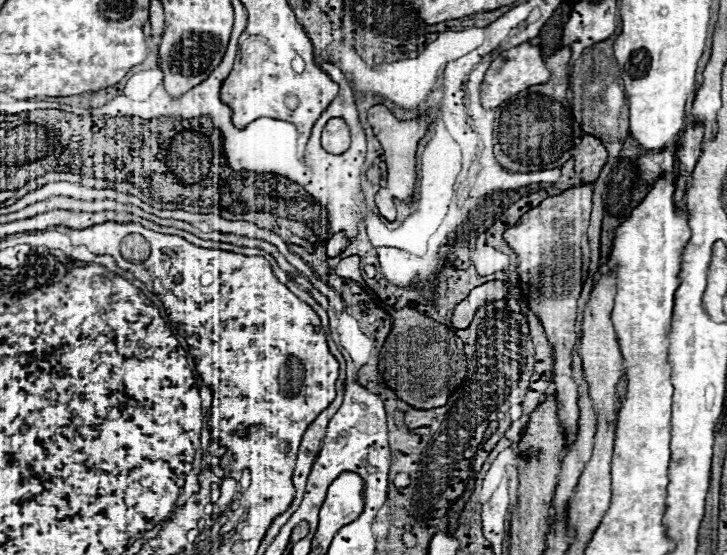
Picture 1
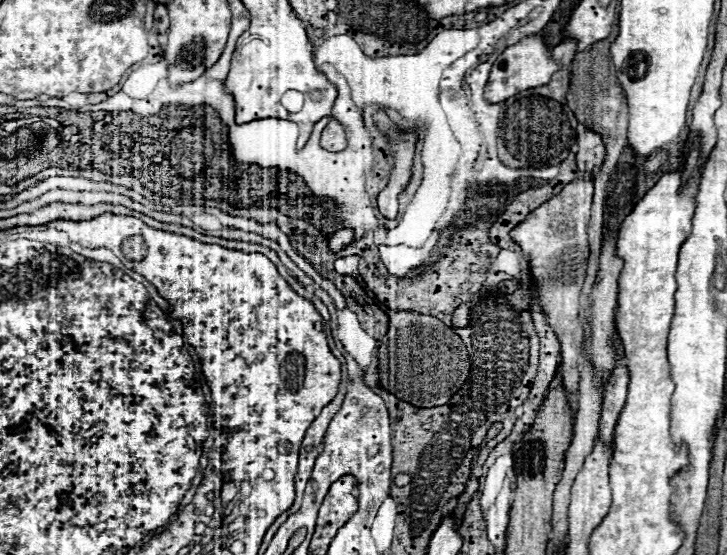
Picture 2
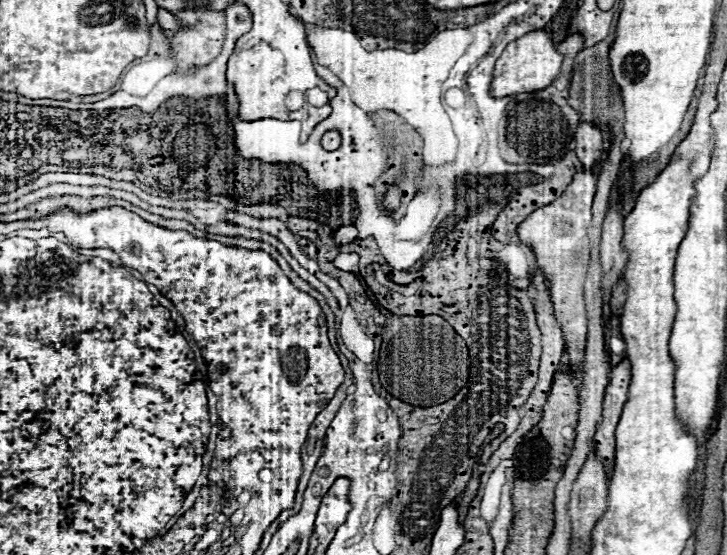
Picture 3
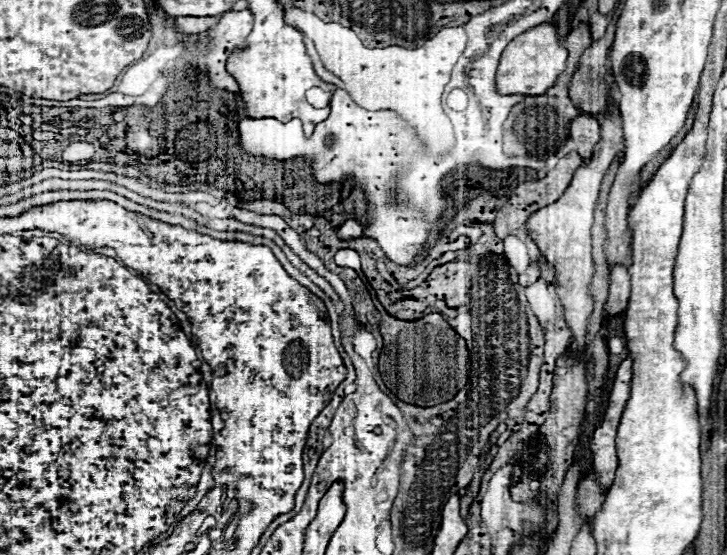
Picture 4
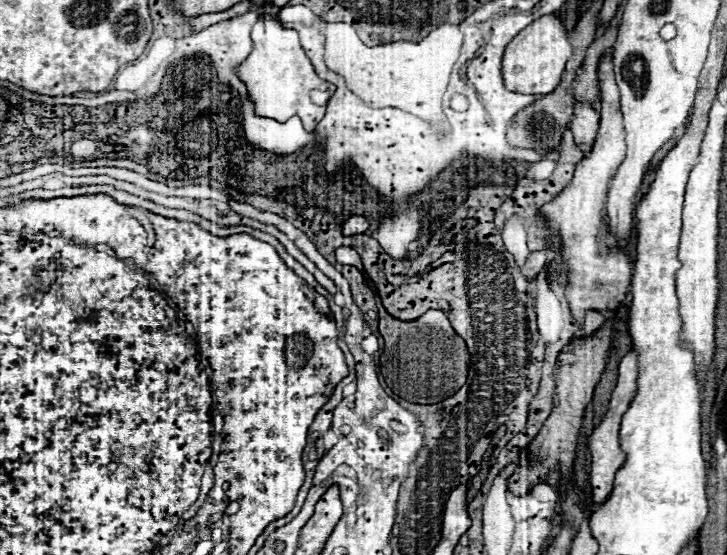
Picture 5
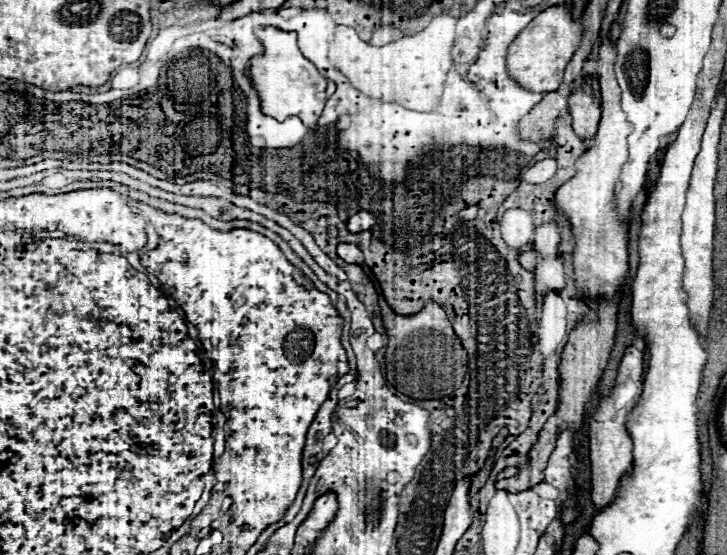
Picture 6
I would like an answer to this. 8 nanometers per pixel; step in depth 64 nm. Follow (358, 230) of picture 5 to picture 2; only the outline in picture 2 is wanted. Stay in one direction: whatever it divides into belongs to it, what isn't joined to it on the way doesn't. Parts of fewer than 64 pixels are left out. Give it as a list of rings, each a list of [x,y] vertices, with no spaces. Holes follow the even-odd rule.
[[[342,228],[342,230],[338,230],[336,234],[330,236],[330,248],[332,248],[334,252],[342,250],[344,246],[348,246],[348,244],[352,244],[352,242],[354,242],[354,232],[352,232],[350,228]]]

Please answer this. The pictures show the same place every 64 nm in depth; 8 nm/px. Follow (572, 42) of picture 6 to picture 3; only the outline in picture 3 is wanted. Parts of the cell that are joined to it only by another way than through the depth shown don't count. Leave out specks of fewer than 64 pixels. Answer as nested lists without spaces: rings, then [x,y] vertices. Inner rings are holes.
[[[534,30],[524,34],[522,38],[510,42],[502,56],[496,60],[494,78],[492,78],[492,96],[514,96],[522,92],[540,92],[548,88],[554,78],[560,74],[564,54],[560,54],[552,42],[552,34],[548,30]]]

